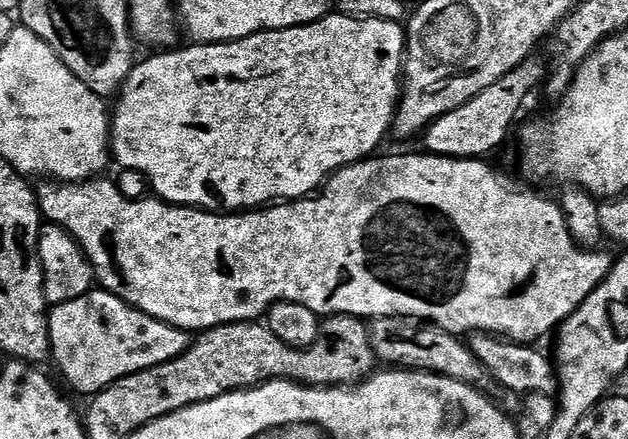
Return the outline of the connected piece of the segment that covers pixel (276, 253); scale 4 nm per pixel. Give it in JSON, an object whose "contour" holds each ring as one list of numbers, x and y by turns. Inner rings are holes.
{"contour":[[421,153,422,155,382,155,371,157,369,159,361,159,359,163,353,163,347,167,341,167,335,175,331,175,325,183,322,184,320,190,305,198,296,199,293,201,278,201,273,205,267,205,261,209,252,211,244,211,241,213,219,213,216,211,204,211,200,207,177,207,175,203,164,203,157,197,147,197,140,201,128,201,128,197,124,197,124,193,120,193,117,182,106,180,106,177,95,177,87,179,84,183,60,183,57,181,43,182,43,187,37,188,36,194,38,197,38,209,42,212,42,218,45,222,54,223,58,227,62,227,71,235,80,245,80,249,88,257,88,261,94,270,94,278,97,286,104,291,111,291,116,297,120,297,129,307,135,307,137,311,148,313,148,317,164,321,168,325,178,327,181,331,187,333,201,333,203,331,211,331,213,327,223,327,229,323,252,323,261,320,266,312,270,310,270,306,274,303,283,303,284,301,292,301,296,305,308,305,308,309,312,309,312,313,316,313,319,317,329,317,331,315,354,315,357,319,363,321,373,321,375,319,383,319,384,317,398,317,400,319,409,319,411,321,421,321,426,325,433,325,440,331,447,331,449,335,457,335,459,337,469,336,471,333,485,333,488,335,496,335,505,337,511,343,525,343,527,345,537,344,537,339,542,339,546,334,553,332,555,329,562,326,562,322,568,317,572,317,572,313,576,313,576,309,580,309,580,305,584,305,584,301,589,295,596,290,604,281,604,277,608,277,610,268,612,266,611,256,606,256,602,249,587,249,579,247,575,243,573,237,568,233,568,225,566,218,562,212,561,206,557,202,554,203,550,199,545,199,542,195,537,195,534,191,529,191,526,187,521,187,518,183,513,183,506,175,501,175,498,171,493,171,489,167,489,162,482,159,449,159,448,157,440,157,439,155,431,155,429,153]]}

